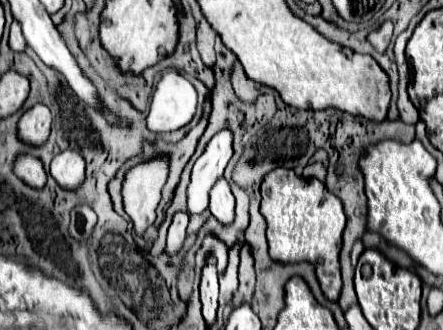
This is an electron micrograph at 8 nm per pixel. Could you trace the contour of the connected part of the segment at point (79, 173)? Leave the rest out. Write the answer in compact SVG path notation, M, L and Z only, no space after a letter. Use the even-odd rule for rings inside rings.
M63 150L51 160L51 176L59 186L75 190L85 178L85 160L75 150Z

